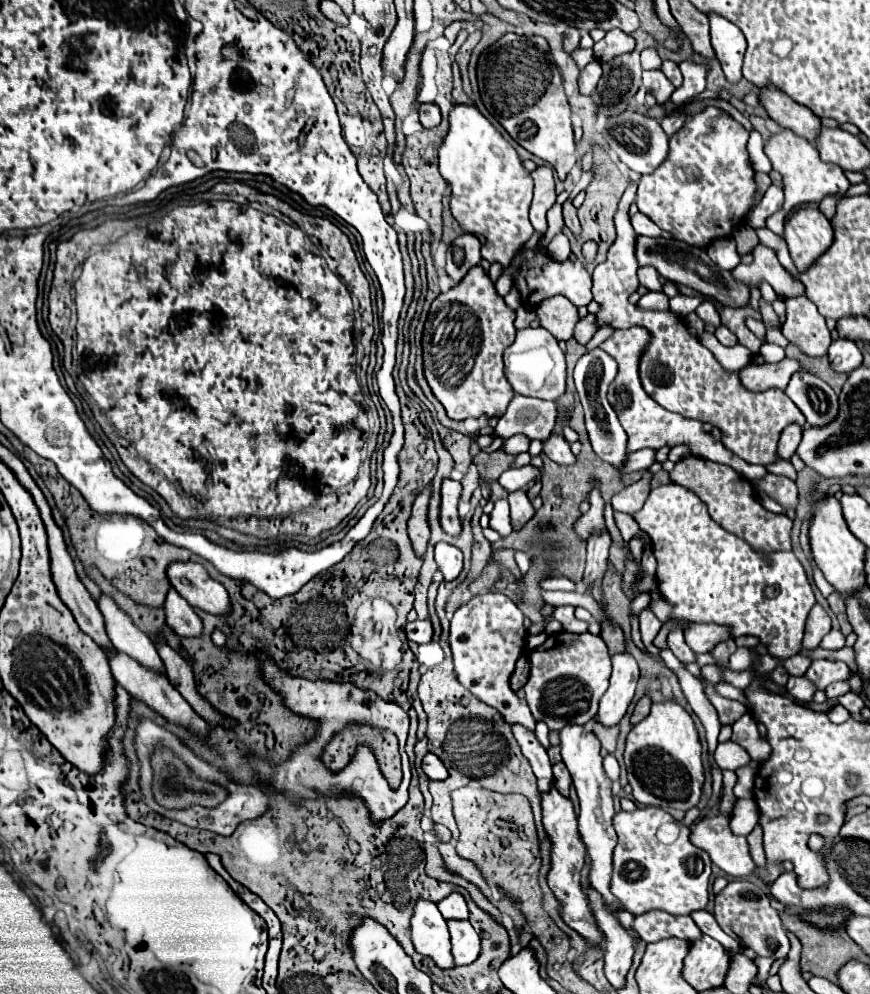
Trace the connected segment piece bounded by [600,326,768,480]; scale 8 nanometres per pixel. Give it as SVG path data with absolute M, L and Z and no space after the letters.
M632 326L628 330L618 330L614 332L606 342L600 344L602 350L606 350L616 362L618 362L618 376L616 380L610 384L610 390L608 390L608 400L612 404L612 408L616 410L618 414L618 420L622 424L622 428L626 430L628 434L628 452L636 452L636 450L642 450L642 448L662 448L662 446L678 446L678 444L688 444L692 454L696 456L702 456L702 458L708 458L708 460L714 460L714 462L720 462L720 464L726 464L730 466L732 470L736 470L740 476L744 476L746 480L758 480L762 476L768 474L768 470L764 466L754 466L754 464L748 464L744 462L742 458L738 458L736 454L728 452L724 448L722 442L716 442L700 422L696 420L688 420L684 416L678 416L678 414L672 414L664 408L660 408L642 388L642 382L640 382L640 374L638 374L638 366L640 366L640 358L646 350L646 344L650 342L650 332L646 328L640 328L640 326Z

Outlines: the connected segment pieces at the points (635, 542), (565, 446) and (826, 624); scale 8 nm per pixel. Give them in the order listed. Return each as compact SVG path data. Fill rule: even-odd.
M633 537L630 541L629 541L629 547L630 550L637 562L637 565L640 566L641 565L641 557L643 554L643 550L644 547L647 547L648 545L646 545L646 543L643 541L643 539L641 539L640 537Z
M550 434L550 438L544 442L544 452L560 466L572 466L576 462L576 456L572 454L570 444L562 434Z
M816 604L810 614L808 614L808 620L806 620L806 630L804 630L804 640L802 640L802 646L806 650L814 650L820 646L822 638L830 632L830 616L826 614L826 610Z

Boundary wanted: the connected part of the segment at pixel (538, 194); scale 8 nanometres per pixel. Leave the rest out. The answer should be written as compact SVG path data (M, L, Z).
M536 166L536 170L532 170L530 176L534 180L534 200L530 206L530 220L536 232L546 232L546 212L556 202L552 170L548 166Z

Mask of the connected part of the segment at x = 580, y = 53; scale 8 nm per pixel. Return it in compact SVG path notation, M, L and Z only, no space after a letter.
M578 48L578 50L572 52L572 58L574 58L574 62L578 64L578 68L584 68L588 62L594 60L594 54L592 54L592 50L582 50L582 48Z

